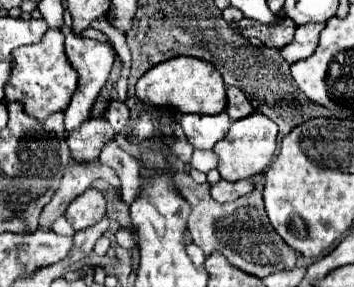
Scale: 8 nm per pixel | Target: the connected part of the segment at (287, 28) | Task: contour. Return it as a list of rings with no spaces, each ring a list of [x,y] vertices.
[[[243,17],[241,21],[237,21],[237,27],[241,29],[243,37],[247,37],[247,39],[255,37],[261,43],[273,45],[277,49],[287,45],[295,33],[295,21],[291,21],[291,17],[283,17],[283,21],[279,21],[275,25],[263,25],[259,21],[251,21],[251,19]]]

